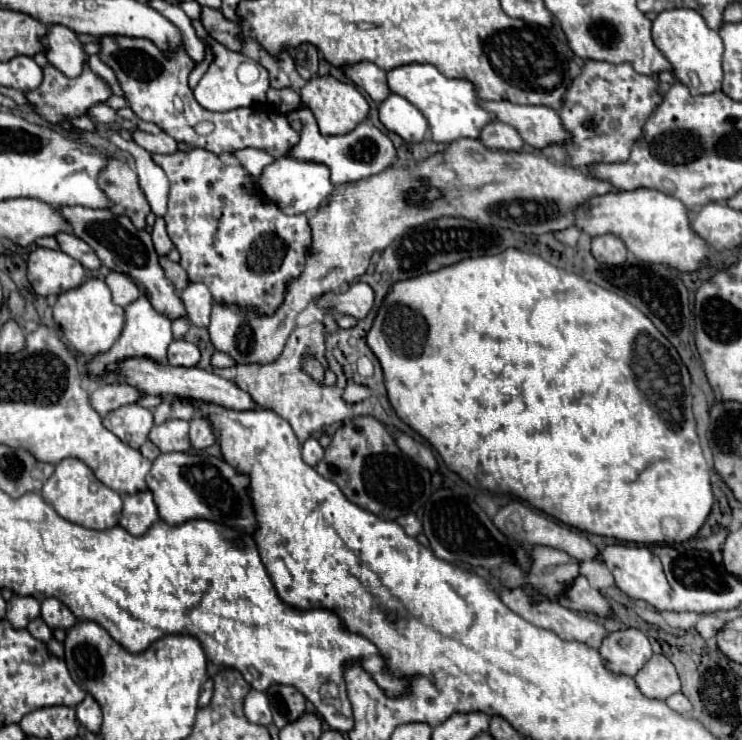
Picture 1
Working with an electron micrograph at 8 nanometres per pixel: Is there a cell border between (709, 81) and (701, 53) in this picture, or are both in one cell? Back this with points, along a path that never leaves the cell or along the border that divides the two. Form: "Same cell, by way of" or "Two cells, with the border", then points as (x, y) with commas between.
Same cell, by way of (702, 67)

